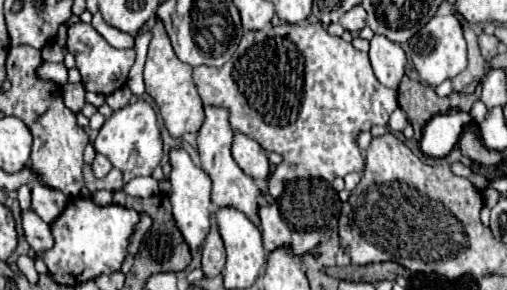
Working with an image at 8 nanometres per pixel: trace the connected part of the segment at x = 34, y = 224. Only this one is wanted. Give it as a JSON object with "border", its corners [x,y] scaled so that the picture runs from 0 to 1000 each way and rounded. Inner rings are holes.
{"border":[[[43,724],[43,793],[47,793],[51,834],[71,876],[103,855],[107,828],[99,807],[99,779],[83,766],[83,752],[75,752],[63,724]]]}

